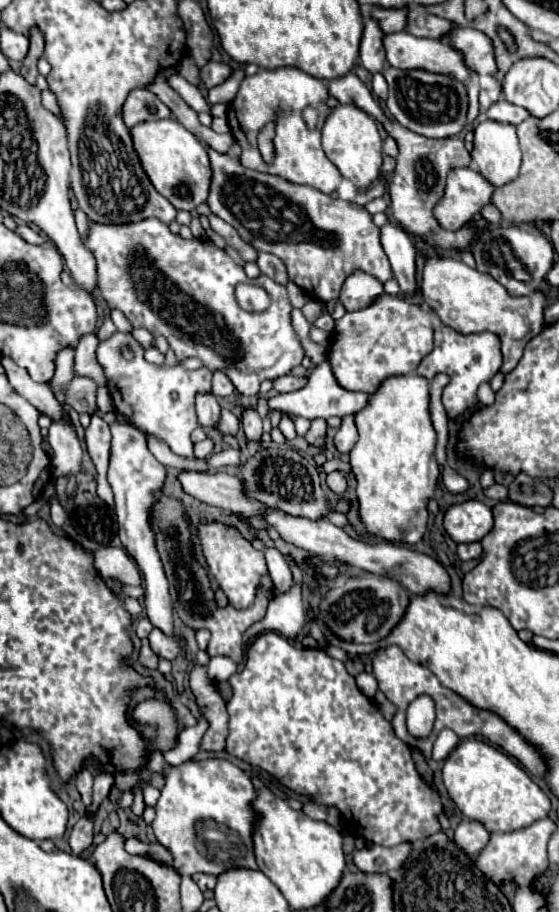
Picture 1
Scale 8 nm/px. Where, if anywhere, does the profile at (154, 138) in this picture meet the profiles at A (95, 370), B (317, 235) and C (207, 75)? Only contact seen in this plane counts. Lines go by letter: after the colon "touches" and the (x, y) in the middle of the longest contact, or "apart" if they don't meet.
A: apart
B: touches (211, 175)
C: apart

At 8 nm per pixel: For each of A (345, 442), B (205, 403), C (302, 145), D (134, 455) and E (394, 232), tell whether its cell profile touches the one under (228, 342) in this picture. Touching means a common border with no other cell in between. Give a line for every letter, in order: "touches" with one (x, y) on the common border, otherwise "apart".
A: apart
B: apart
C: apart
D: apart
E: apart

